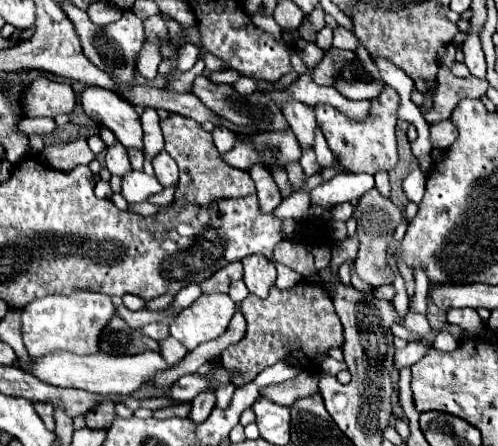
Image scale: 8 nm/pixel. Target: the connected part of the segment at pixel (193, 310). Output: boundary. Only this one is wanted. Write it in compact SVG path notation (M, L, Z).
M202 295L170 325L170 335L186 349L220 337L234 317L234 301L228 295Z

